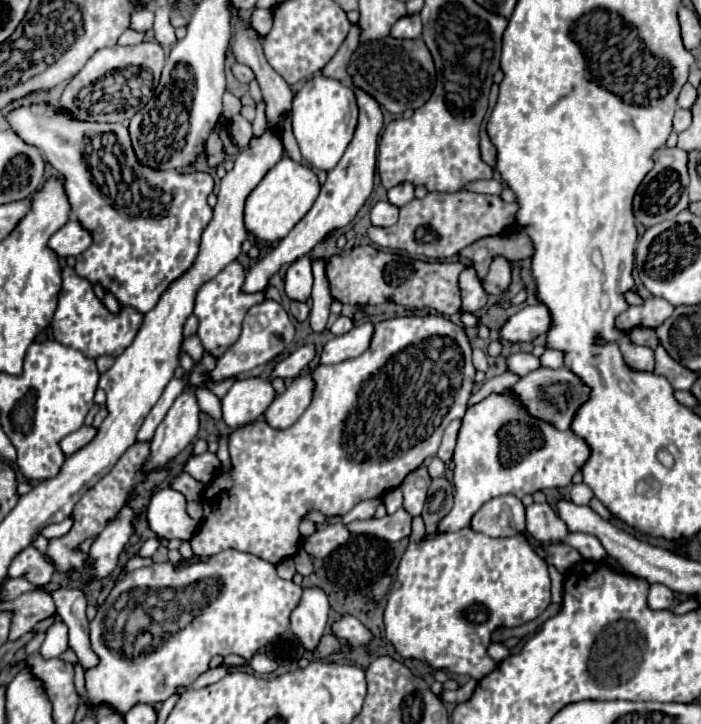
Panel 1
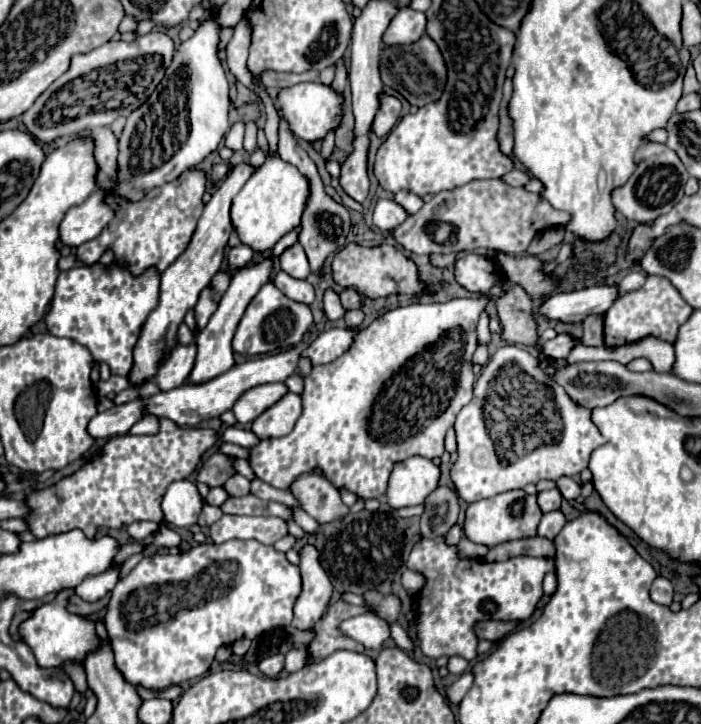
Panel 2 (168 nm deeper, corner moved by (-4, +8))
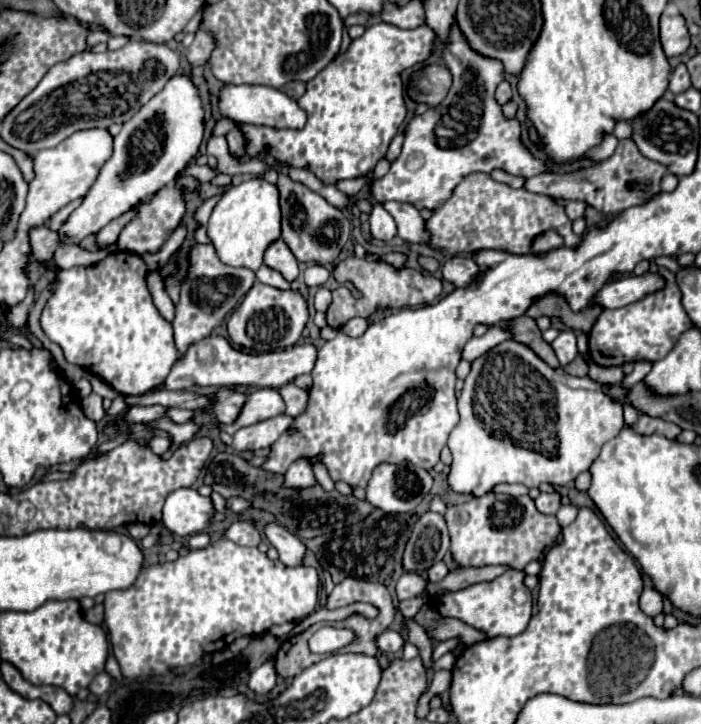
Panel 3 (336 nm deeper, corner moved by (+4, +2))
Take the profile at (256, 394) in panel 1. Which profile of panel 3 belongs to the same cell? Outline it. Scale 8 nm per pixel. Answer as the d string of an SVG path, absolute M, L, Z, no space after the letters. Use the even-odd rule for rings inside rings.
M254 389L246 399L240 419L236 419L234 425L218 425L218 427L220 427L220 431L232 435L240 427L254 425L258 421L276 417L276 415L284 415L284 401L282 401L278 389Z

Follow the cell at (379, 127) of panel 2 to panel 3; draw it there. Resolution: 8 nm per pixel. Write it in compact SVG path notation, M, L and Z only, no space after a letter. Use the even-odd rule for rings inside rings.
M378 21L366 27L362 37L354 39L344 53L306 83L306 91L298 99L308 115L302 129L236 125L246 139L246 153L250 157L272 155L280 163L308 169L324 185L368 175L386 157L388 145L408 113L400 73L424 63L432 55L434 39L436 33L426 25L408 31Z

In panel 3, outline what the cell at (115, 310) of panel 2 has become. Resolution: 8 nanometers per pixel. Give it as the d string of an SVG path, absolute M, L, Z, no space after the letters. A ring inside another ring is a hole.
M116 251L98 265L72 267L56 275L58 287L42 309L40 325L44 335L62 347L68 363L80 365L106 381L112 389L124 395L140 395L168 377L172 363L178 357L172 325L158 313L146 287L148 267L140 255Z

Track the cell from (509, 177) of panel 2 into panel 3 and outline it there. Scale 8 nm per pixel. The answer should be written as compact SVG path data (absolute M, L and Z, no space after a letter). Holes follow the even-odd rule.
M622 139L614 151L612 157L588 165L570 173L544 173L526 179L526 189L532 193L544 193L554 199L572 199L572 201L584 201L592 205L594 209L602 213L616 215L628 207L640 205L648 201L652 195L658 195L660 189L660 179L668 169L652 159L646 159L640 155L638 147L632 143L632 139Z

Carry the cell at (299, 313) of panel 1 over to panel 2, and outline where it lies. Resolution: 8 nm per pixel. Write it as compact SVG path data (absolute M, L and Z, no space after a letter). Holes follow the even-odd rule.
M280 271L276 277L274 277L274 285L292 301L298 301L298 303L306 303L310 305L314 301L314 289L308 281L300 281L300 279L294 279L290 277L288 273Z

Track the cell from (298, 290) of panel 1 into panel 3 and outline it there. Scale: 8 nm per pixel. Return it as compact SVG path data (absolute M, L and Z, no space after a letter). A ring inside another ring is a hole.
M276 239L264 253L264 265L280 271L288 281L298 277L298 261L282 239Z

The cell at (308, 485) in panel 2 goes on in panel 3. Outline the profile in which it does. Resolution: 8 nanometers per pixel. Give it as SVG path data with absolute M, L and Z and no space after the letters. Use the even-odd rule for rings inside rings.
M296 459L292 465L290 465L290 471L286 471L286 487L310 487L314 485L316 479L314 479L314 473L312 473L312 467L310 467L310 461L308 459Z

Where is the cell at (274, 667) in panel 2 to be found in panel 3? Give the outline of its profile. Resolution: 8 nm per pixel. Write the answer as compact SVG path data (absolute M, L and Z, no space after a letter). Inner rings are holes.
M266 661L262 667L258 667L256 671L252 671L248 687L256 693L256 695L266 695L274 689L276 685L276 669L272 661Z

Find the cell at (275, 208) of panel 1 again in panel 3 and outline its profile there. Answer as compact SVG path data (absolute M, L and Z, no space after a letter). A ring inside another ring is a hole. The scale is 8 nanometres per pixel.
M252 177L226 189L212 209L206 227L212 247L222 263L256 271L262 265L262 255L268 245L280 237L280 205L276 185L270 185L262 177Z

